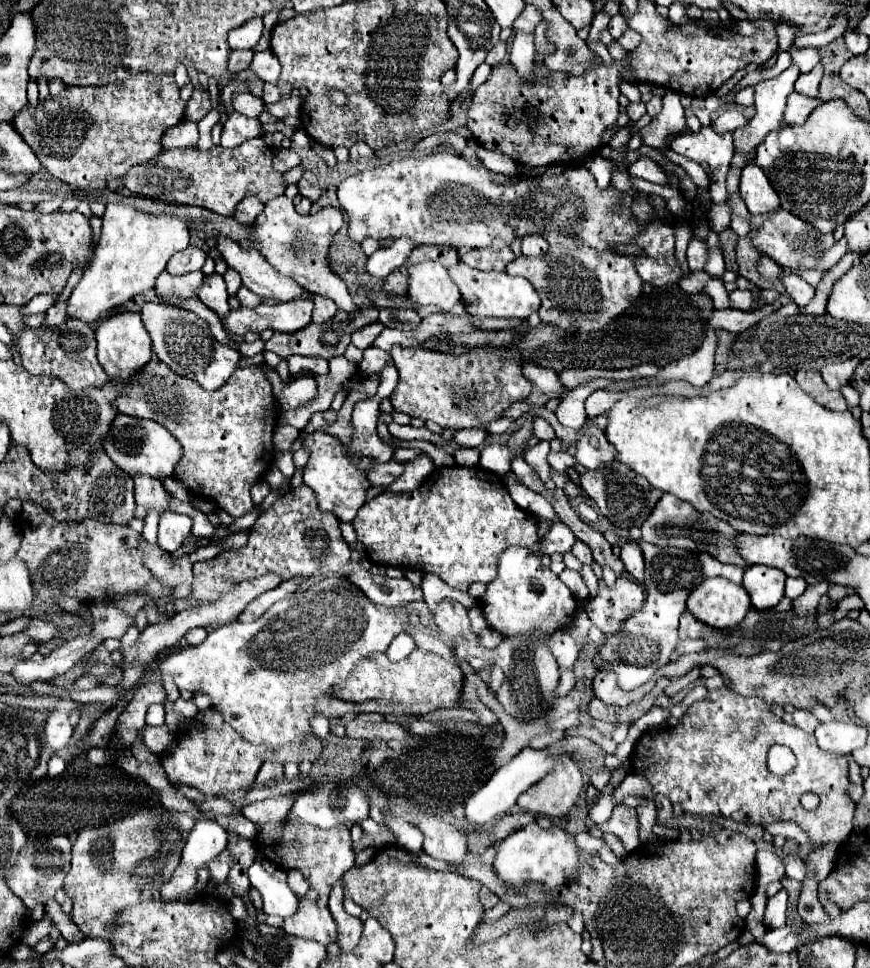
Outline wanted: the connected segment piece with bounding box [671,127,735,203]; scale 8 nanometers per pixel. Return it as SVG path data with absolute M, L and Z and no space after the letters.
M701 127L699 133L683 133L677 135L671 143L671 149L679 155L685 155L697 161L709 175L711 183L711 199L723 201L727 197L725 191L725 177L729 171L731 155L735 153L733 135L731 133L715 133L711 127Z

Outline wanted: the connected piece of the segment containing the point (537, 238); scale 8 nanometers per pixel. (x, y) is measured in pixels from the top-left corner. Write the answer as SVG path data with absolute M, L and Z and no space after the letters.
M525 235L523 237L523 245L521 245L523 255L539 257L539 255L547 253L547 249L549 249L549 243L545 237L541 237L541 235Z

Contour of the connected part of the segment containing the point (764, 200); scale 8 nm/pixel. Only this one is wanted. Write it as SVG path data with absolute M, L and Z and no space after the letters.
M749 163L743 169L739 193L751 215L773 213L779 209L779 197L777 197L775 189L771 187L771 183L765 177L765 173L761 171L761 167L757 167L755 163Z

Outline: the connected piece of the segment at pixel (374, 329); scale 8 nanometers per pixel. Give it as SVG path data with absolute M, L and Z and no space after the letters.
M379 321L371 323L371 325L367 325L367 327L363 327L363 329L359 329L359 331L353 333L353 345L359 347L359 349L367 349L367 347L373 345L375 337L381 331L383 331L383 323L379 323Z

